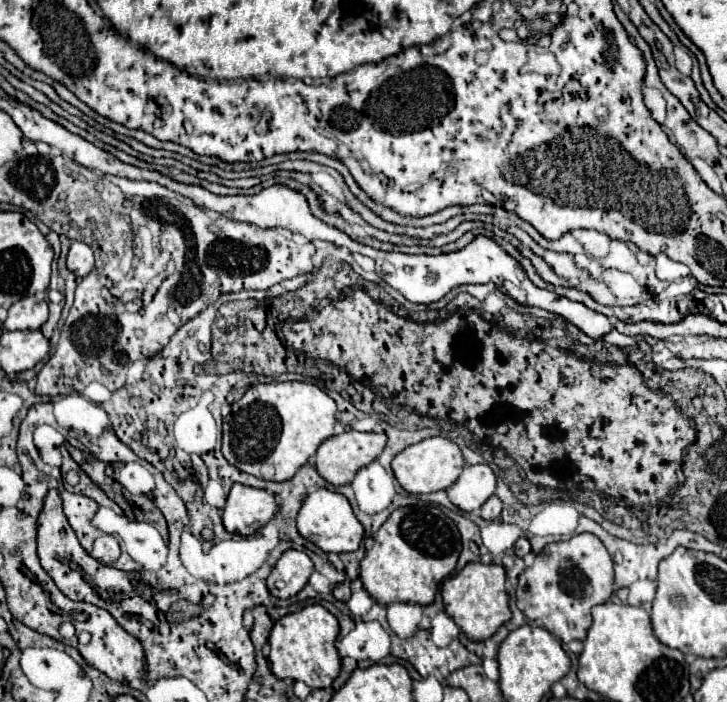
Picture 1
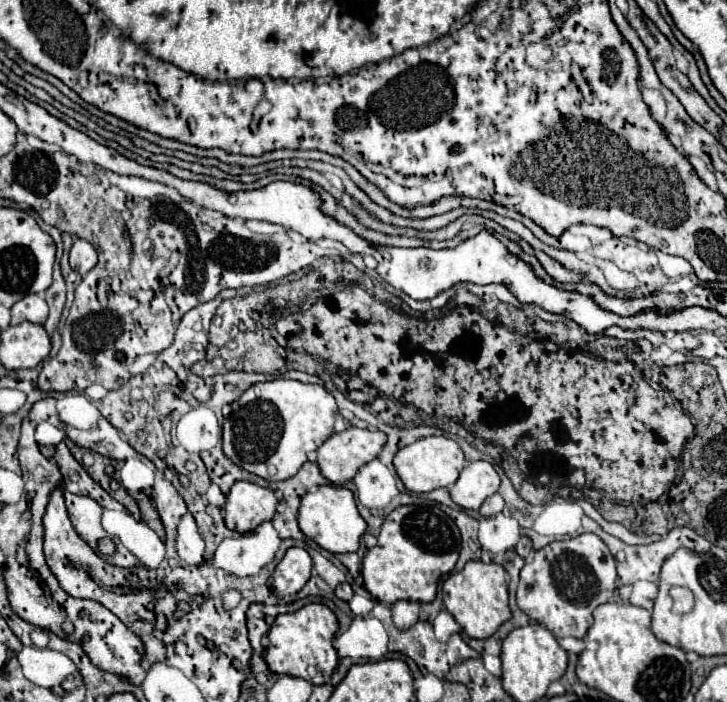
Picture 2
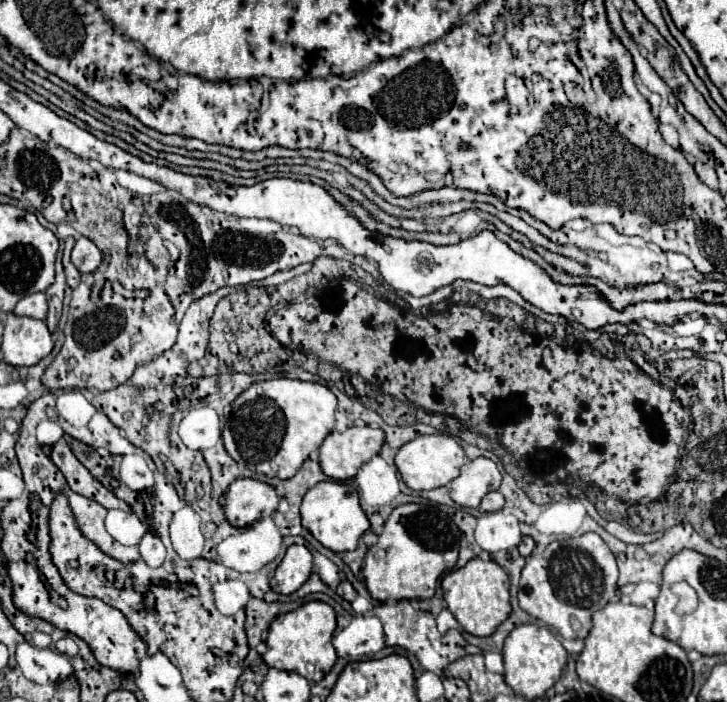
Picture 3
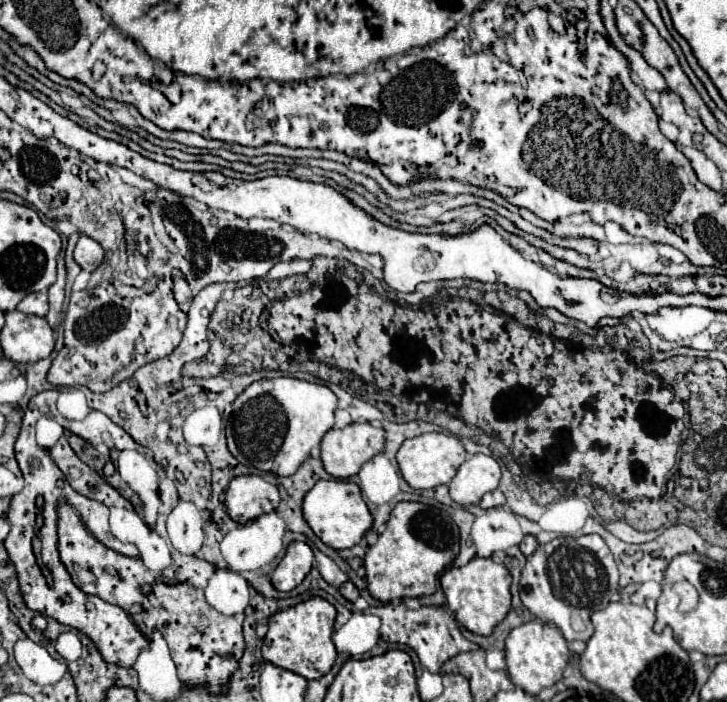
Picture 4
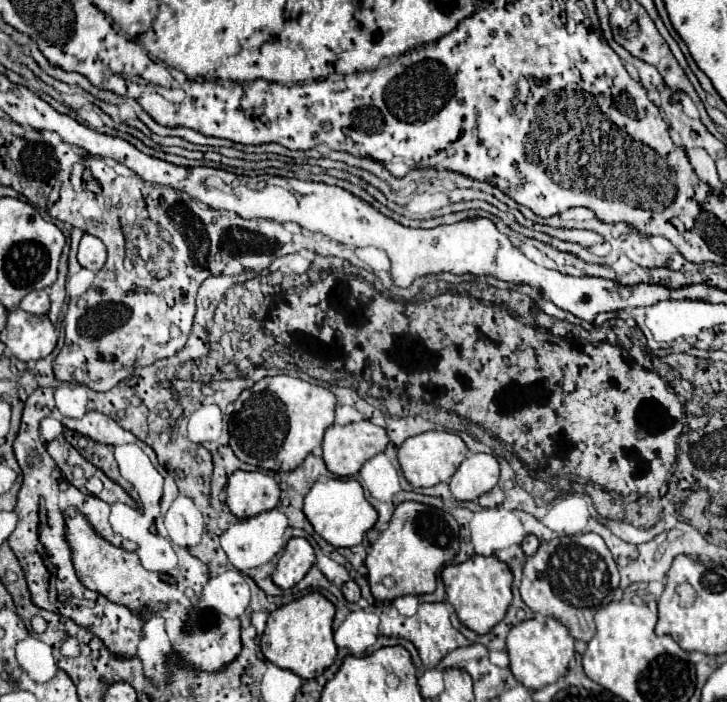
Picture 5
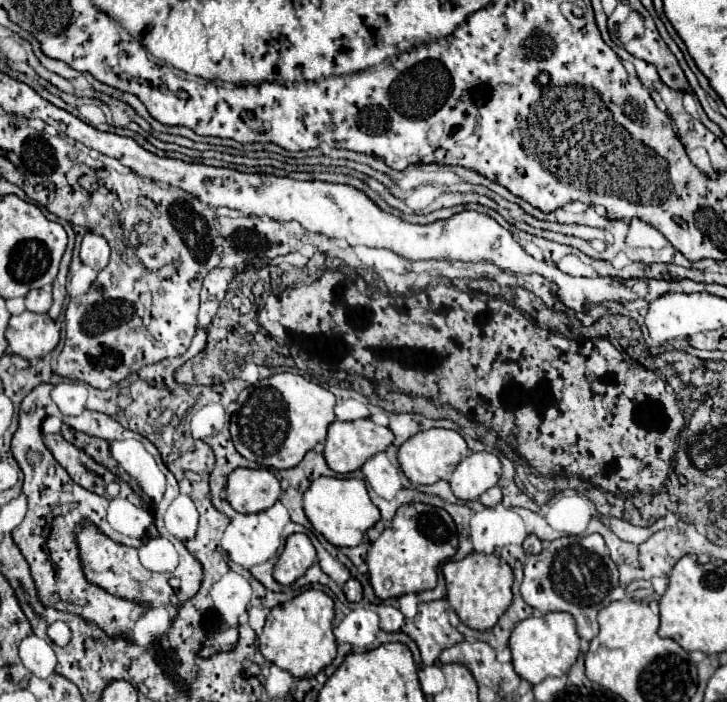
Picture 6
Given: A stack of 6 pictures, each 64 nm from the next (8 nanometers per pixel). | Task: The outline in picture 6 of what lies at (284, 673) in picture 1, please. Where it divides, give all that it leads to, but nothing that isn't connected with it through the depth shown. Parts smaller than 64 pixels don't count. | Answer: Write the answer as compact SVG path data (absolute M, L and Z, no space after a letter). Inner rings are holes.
M304 590L300 596L270 610L264 630L258 636L260 652L278 668L296 678L310 678L324 670L336 656L336 638L332 632L334 602L322 590Z

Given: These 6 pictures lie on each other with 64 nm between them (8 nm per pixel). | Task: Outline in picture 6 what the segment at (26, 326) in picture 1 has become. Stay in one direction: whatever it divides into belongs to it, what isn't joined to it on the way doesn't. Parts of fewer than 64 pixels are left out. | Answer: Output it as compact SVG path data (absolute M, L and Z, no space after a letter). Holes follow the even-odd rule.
M50 288L30 290L26 294L26 310L30 310L30 312L48 312L50 306L52 306L52 290Z

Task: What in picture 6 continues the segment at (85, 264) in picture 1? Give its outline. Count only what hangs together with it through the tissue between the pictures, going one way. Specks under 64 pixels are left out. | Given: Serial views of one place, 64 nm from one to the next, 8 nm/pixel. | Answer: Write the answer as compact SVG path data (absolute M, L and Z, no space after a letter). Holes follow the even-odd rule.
M86 232L84 240L82 240L82 246L80 246L80 260L84 264L92 266L94 270L102 270L110 260L108 242L94 232Z

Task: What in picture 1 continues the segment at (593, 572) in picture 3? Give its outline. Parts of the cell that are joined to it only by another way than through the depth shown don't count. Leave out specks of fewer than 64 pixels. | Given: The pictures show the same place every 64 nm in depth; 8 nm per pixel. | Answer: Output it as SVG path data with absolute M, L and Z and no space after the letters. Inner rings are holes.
M590 534L548 544L536 554L534 566L520 574L516 590L518 608L562 642L584 640L592 624L592 606L604 604L614 594L614 560L604 544Z

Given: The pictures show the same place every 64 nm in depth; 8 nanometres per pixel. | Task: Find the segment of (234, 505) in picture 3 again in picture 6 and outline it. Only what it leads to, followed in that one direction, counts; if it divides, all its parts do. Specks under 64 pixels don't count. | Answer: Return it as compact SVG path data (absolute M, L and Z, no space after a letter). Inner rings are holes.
M236 468L228 476L226 500L236 512L262 512L280 498L280 482L268 468Z

